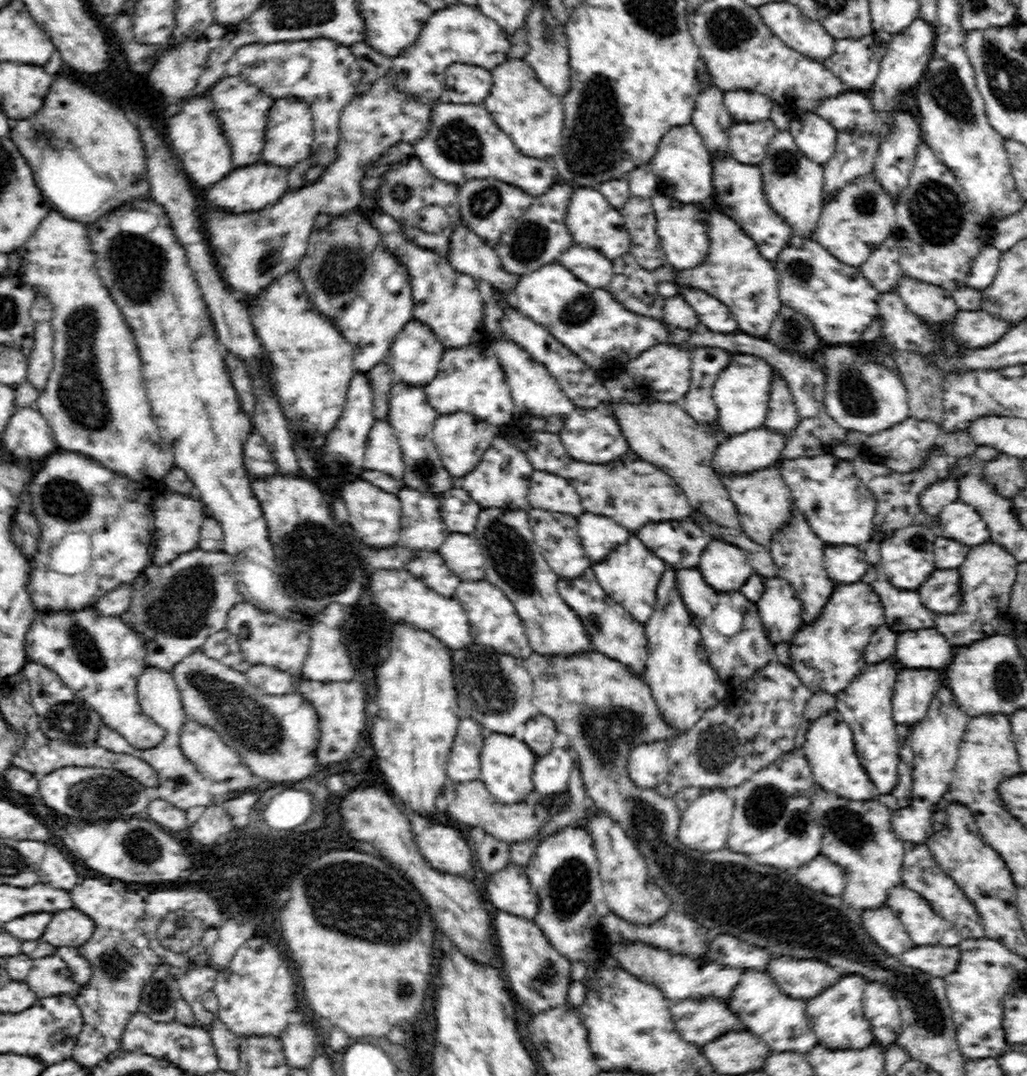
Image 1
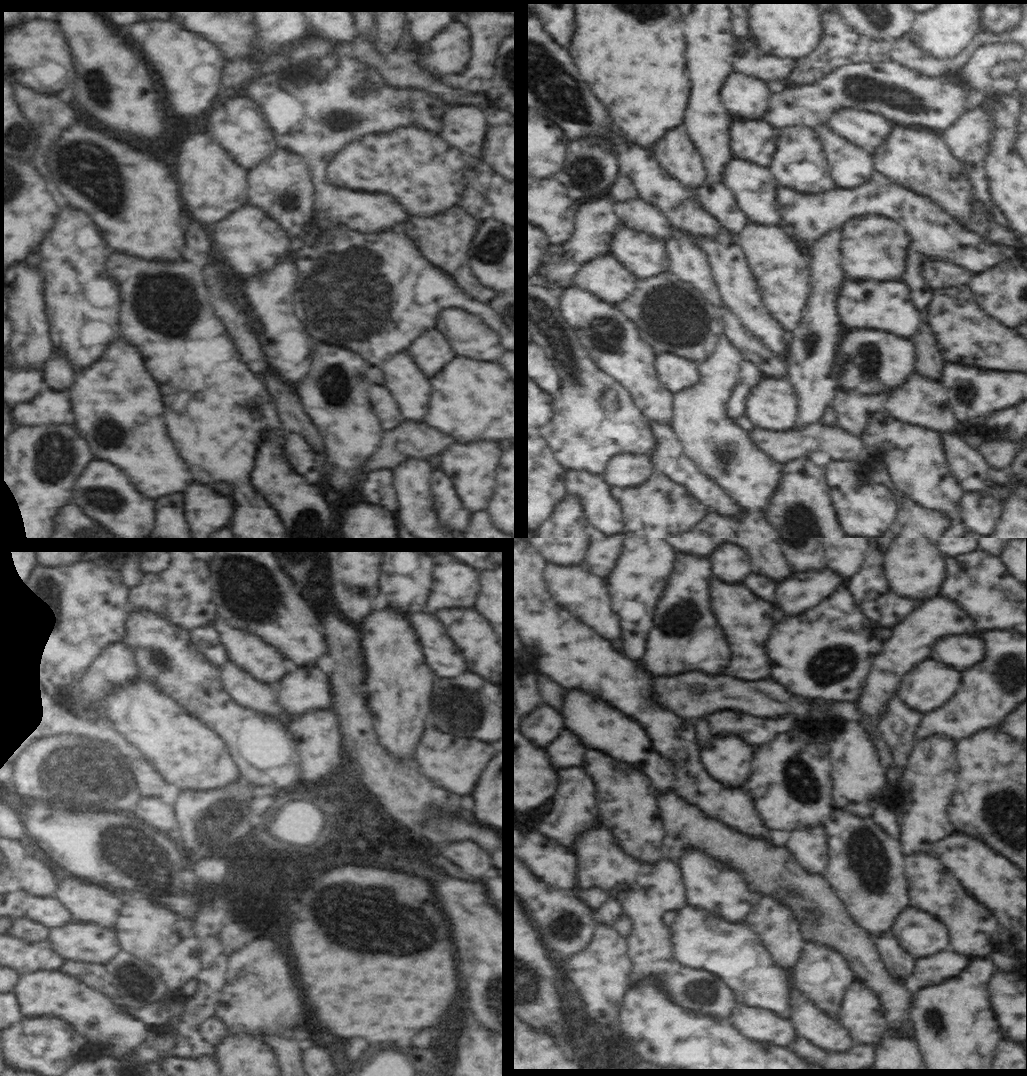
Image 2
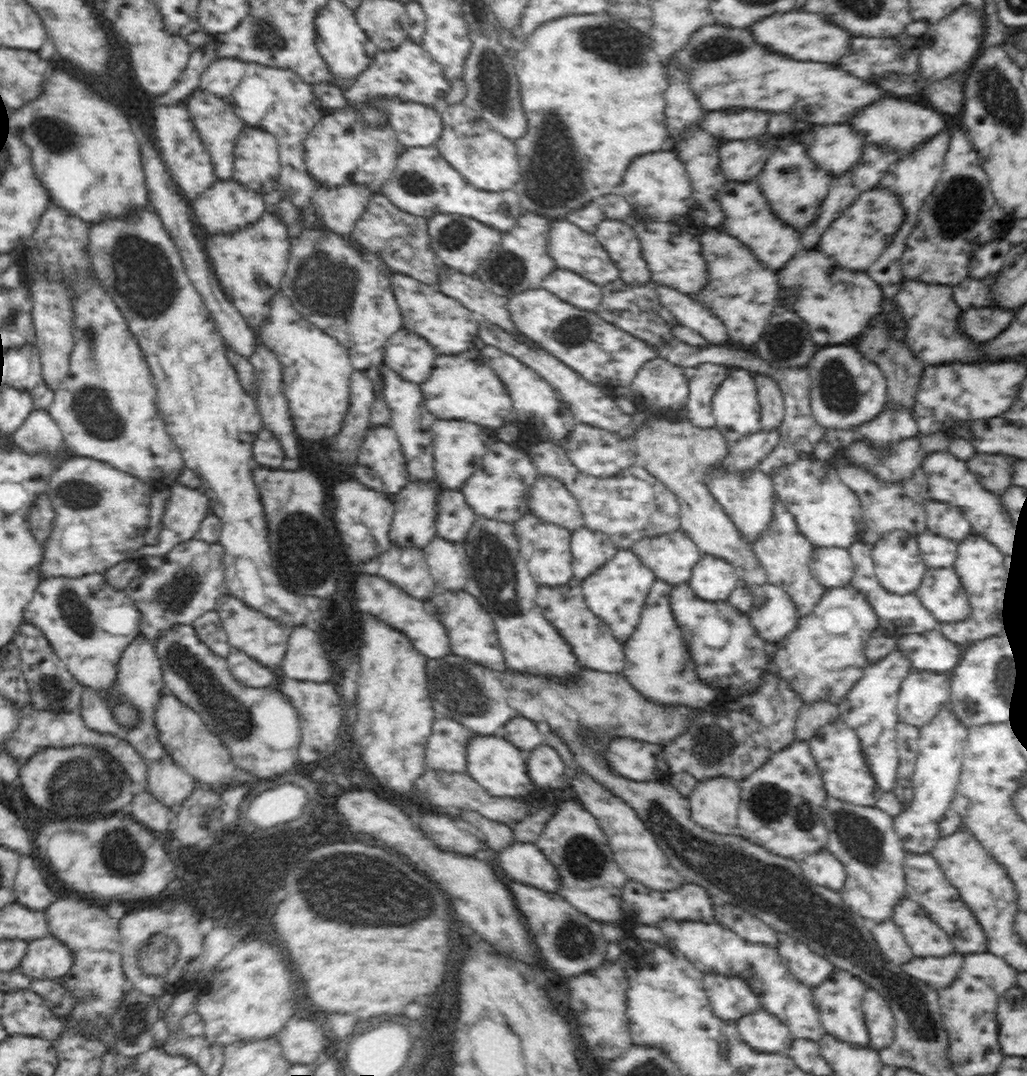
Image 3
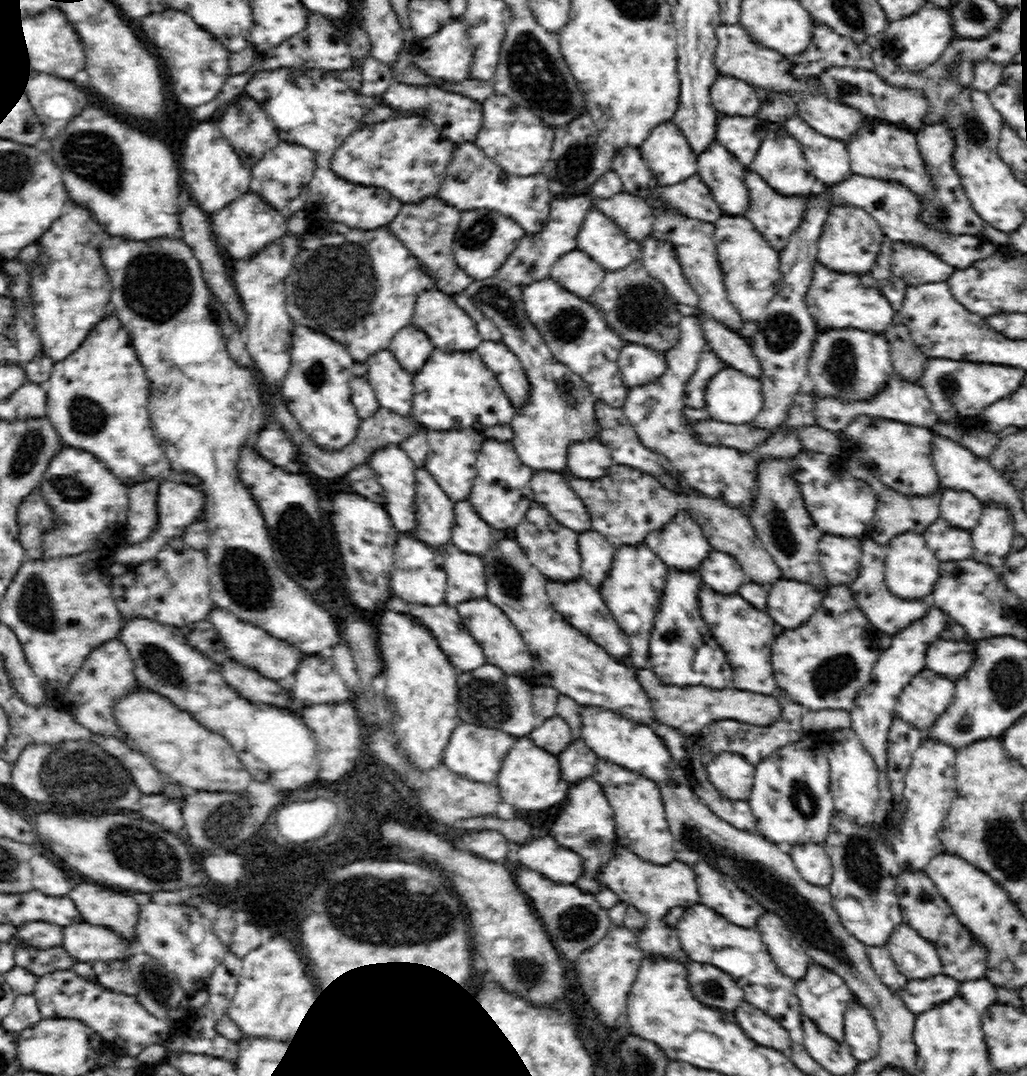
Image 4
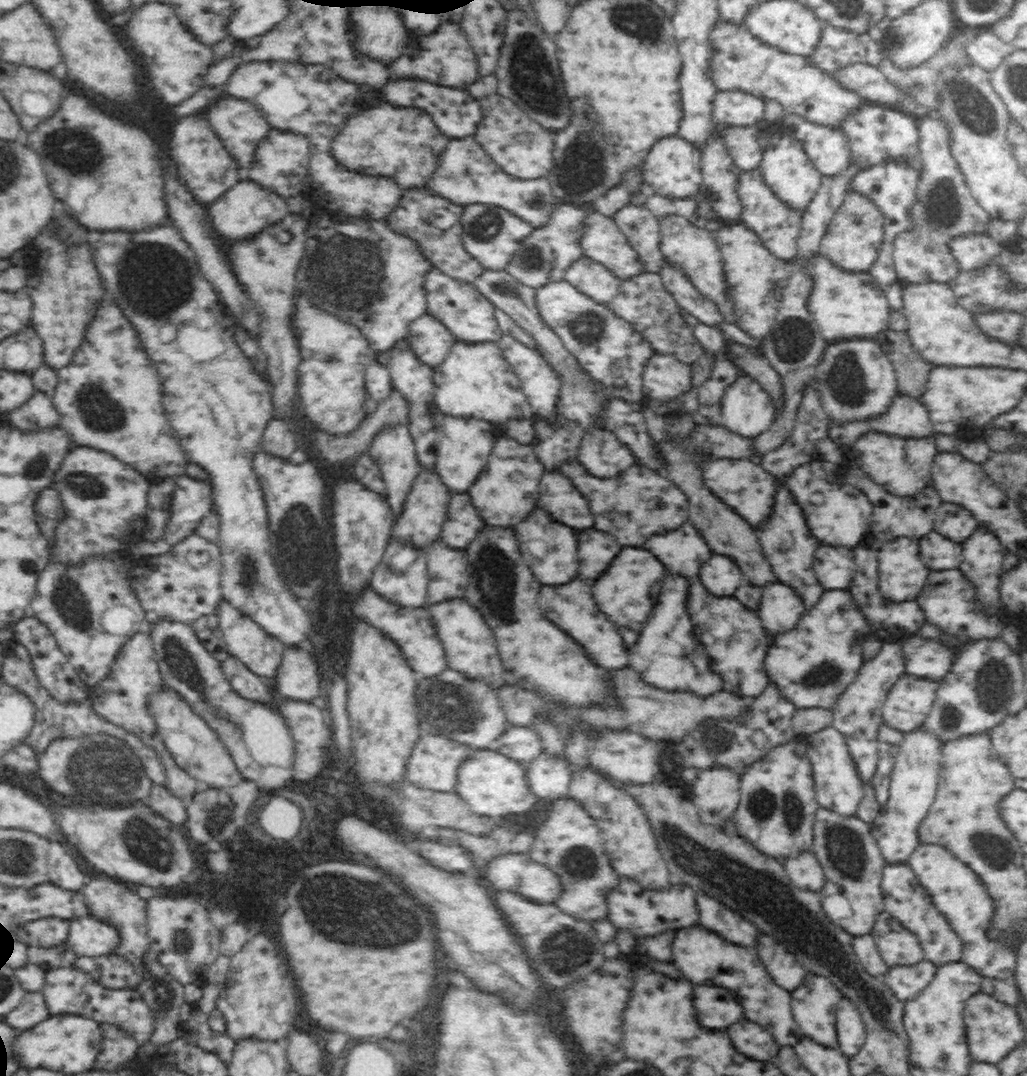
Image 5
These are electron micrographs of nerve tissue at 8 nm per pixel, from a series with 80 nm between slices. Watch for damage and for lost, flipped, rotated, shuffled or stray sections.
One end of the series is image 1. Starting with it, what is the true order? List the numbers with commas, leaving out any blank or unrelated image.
1, 3, 5, 4, 2

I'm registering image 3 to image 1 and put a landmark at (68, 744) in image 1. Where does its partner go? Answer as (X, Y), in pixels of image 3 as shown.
(51, 725)

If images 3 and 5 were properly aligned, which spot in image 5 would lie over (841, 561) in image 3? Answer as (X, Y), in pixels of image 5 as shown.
(844, 563)

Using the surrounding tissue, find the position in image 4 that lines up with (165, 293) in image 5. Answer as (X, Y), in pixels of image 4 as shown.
(162, 296)

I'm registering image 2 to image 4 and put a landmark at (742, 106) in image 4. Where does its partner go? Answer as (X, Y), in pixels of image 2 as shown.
(756, 111)

